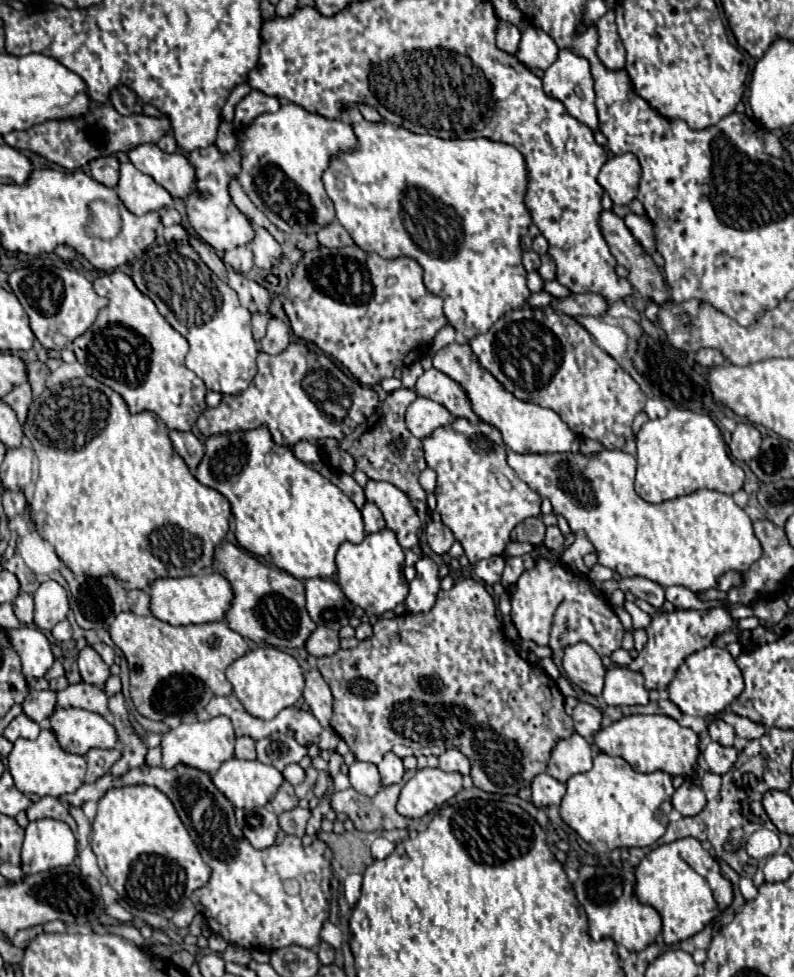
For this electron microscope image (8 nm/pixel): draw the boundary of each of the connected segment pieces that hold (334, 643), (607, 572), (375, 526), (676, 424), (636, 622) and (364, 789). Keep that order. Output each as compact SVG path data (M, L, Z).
M318 626L306 642L306 650L312 656L332 656L340 648L340 636L336 630Z
M596 564L588 574L588 578L594 582L606 582L606 580L612 580L612 576L614 576L614 572L606 566L600 566L600 564Z
M366 500L364 508L362 508L360 512L362 512L362 518L364 518L364 530L366 530L368 534L378 532L378 530L382 530L382 528L386 526L386 522L384 522L384 518L382 518L382 512L378 510L376 504L372 504L372 502Z
M672 408L664 418L648 420L640 428L636 444L636 492L646 502L658 504L676 496L692 494L700 488L734 494L744 484L744 470L730 460L726 442L708 414Z
M626 602L626 610L630 612L630 616L632 616L632 626L634 626L634 630L638 630L638 628L648 628L648 624L650 624L650 616L646 614L646 612L642 612L636 604L632 604L632 602Z
M354 762L350 766L348 778L350 778L352 788L358 790L360 794L366 794L366 796L374 796L382 788L378 768L368 762Z

